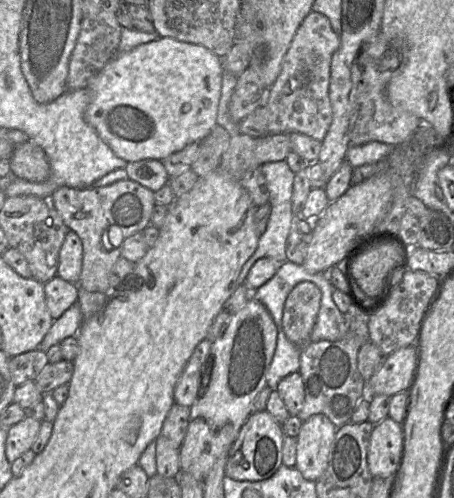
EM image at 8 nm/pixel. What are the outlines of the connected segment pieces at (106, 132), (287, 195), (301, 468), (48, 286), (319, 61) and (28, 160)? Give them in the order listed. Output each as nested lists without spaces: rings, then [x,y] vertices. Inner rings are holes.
[[[171,37],[117,53],[88,83],[90,102],[85,120],[116,156],[127,162],[162,160],[193,142],[201,142],[217,124],[224,69],[221,58],[203,45]]]
[[[285,160],[267,162],[260,166],[263,175],[266,178],[269,189],[269,204],[271,206],[271,215],[267,224],[266,231],[259,238],[259,243],[254,254],[244,264],[238,277],[237,284],[242,286],[253,265],[262,258],[270,258],[277,264],[287,261],[286,243],[292,226],[294,225],[294,214],[292,211],[292,196],[295,173],[290,169]]]
[[[324,414],[312,415],[302,423],[297,440],[295,468],[309,481],[316,482],[328,466],[328,457],[337,427]]]
[[[57,275],[44,284],[45,302],[53,320],[77,303],[78,290],[77,284],[63,280]]]
[[[311,11],[300,24],[284,57],[282,70],[270,88],[268,134],[290,134],[298,132],[323,141],[333,118],[329,98],[331,62],[340,46],[338,36],[329,19]]]
[[[32,141],[16,145],[9,158],[9,164],[10,173],[13,173],[18,179],[29,182],[45,182],[51,174],[45,152]]]

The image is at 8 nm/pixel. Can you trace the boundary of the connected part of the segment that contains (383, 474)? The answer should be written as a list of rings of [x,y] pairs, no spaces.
[[[390,417],[373,425],[367,456],[369,470],[374,478],[391,479],[400,455],[399,425]]]

